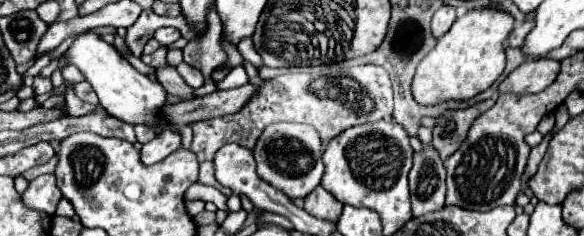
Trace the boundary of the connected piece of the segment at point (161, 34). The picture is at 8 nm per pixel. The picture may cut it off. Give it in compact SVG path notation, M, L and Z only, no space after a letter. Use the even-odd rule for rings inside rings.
M159 28L159 30L155 32L155 40L157 40L161 46L167 46L167 44L175 42L177 38L181 38L181 34L179 34L179 30L175 30L175 28Z

